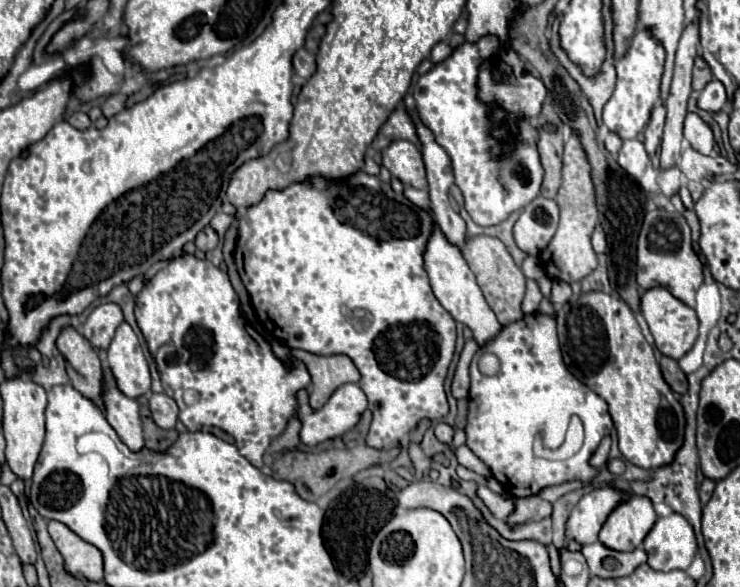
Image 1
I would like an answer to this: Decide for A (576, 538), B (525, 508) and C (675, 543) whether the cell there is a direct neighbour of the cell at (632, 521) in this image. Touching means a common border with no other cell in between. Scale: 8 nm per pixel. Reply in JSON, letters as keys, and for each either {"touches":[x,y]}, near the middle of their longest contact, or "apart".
{"A":{"touches":[608,515]},"B":"apart","C":{"touches":[648,531]}}

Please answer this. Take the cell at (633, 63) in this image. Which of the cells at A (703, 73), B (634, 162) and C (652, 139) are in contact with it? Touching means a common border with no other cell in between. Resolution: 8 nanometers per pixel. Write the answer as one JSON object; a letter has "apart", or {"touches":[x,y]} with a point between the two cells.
{"A":"apart","B":{"touches":[631,138]},"C":{"touches":[650,117]}}

